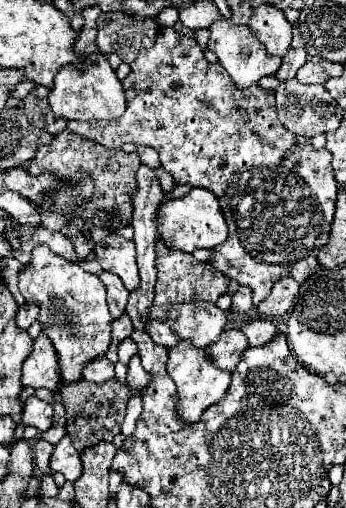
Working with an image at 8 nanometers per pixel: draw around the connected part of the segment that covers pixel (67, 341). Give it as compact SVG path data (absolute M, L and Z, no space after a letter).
M39 244L31 252L31 262L19 272L19 290L27 302L37 302L41 308L39 322L59 354L63 382L81 380L83 364L105 354L111 344L113 318L107 310L103 282L85 272L79 262L71 262Z

